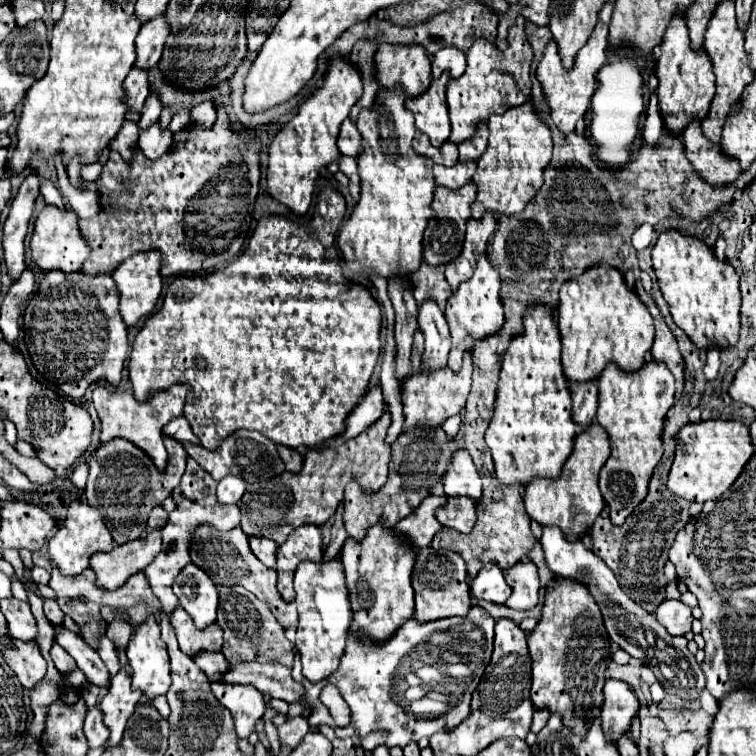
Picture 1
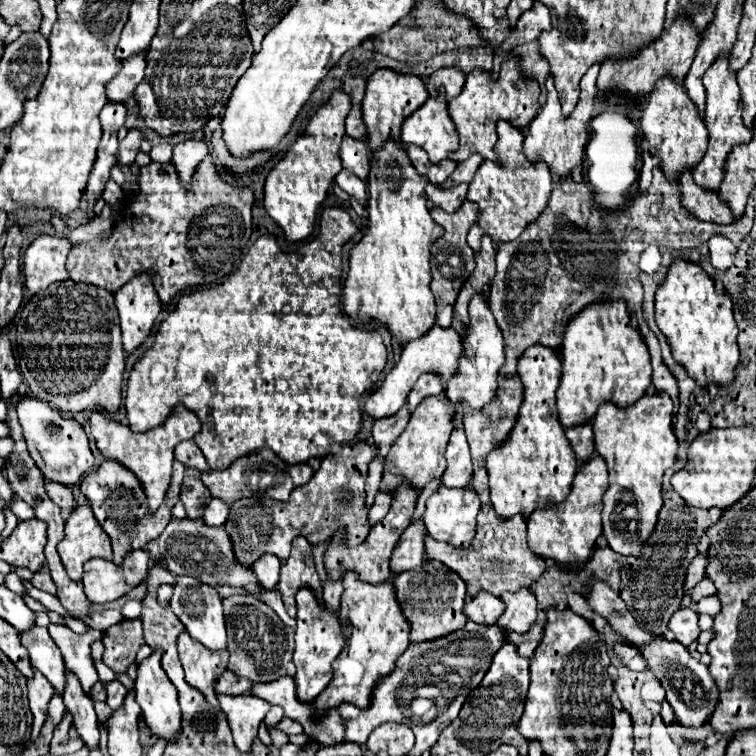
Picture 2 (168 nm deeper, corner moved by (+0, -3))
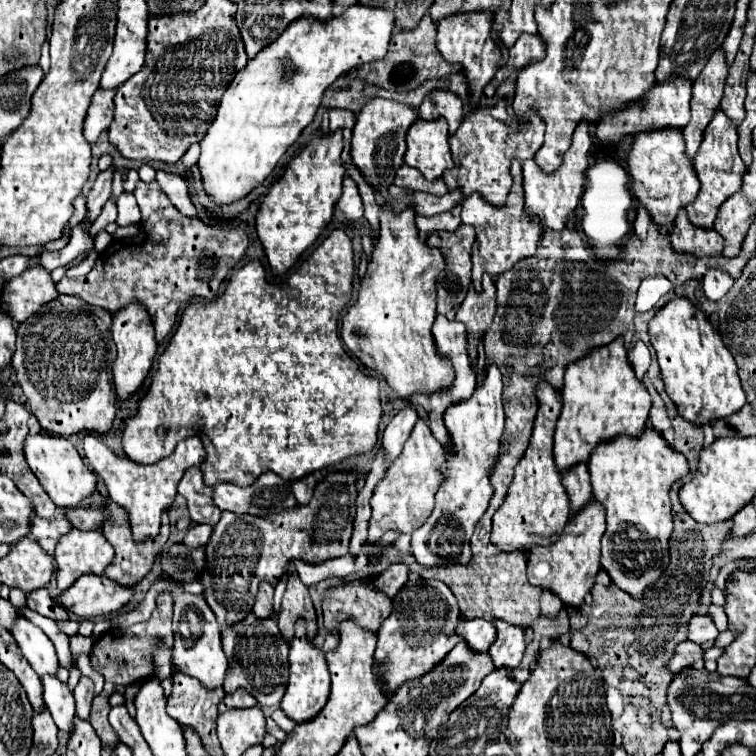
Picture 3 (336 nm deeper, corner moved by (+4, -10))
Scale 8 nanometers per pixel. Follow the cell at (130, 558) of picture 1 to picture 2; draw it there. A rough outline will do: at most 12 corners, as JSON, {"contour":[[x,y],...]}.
{"contour":[[147,550],[121,564],[89,560],[81,580],[93,604],[125,596],[147,578]]}

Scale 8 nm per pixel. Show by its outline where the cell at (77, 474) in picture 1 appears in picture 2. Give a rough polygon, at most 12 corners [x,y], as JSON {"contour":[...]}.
{"contour":[[89,504],[71,512],[57,552],[71,580],[87,560],[111,560]]}

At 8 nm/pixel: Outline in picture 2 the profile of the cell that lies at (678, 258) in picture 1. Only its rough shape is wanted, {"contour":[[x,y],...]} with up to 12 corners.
{"contour":[[677,258],[655,320],[699,386],[739,362],[729,292]]}

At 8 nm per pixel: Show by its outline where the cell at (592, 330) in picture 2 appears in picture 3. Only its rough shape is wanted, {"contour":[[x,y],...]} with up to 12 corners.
{"contour":[[623,339],[567,367],[553,447],[561,473],[619,435],[651,397]]}

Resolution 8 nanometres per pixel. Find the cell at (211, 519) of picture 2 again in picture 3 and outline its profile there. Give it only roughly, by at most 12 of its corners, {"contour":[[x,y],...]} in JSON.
{"contour":[[191,525],[181,543],[185,547],[207,545],[211,525]]}

